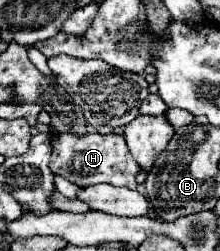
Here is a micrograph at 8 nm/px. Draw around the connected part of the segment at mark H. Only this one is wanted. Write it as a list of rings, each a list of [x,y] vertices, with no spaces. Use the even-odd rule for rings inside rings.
[[[54,134],[52,136],[52,156],[50,156],[50,170],[56,176],[64,176],[66,180],[86,188],[94,184],[114,184],[114,186],[128,186],[138,188],[136,176],[142,172],[136,160],[130,156],[124,136],[118,134],[88,134],[84,138],[70,136],[70,134]]]

